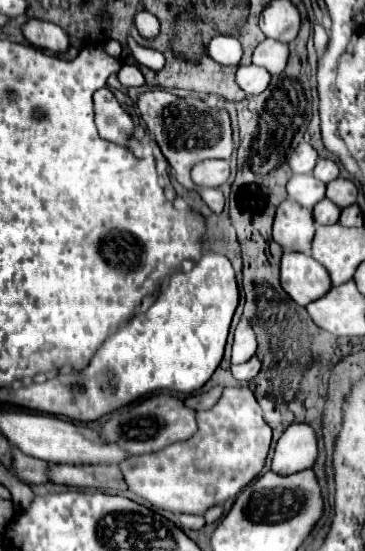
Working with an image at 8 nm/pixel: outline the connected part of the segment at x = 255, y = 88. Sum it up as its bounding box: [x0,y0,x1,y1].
[235,65,269,95]

